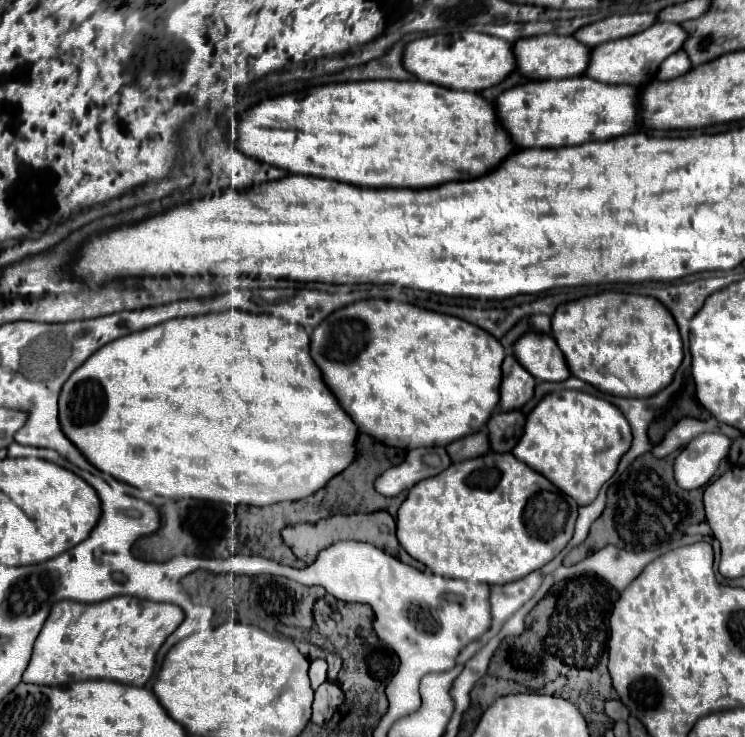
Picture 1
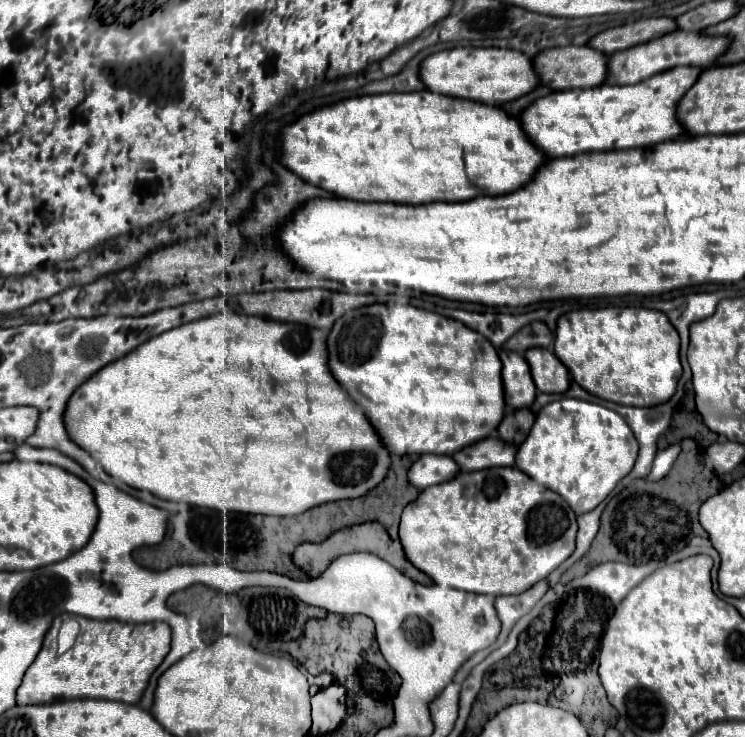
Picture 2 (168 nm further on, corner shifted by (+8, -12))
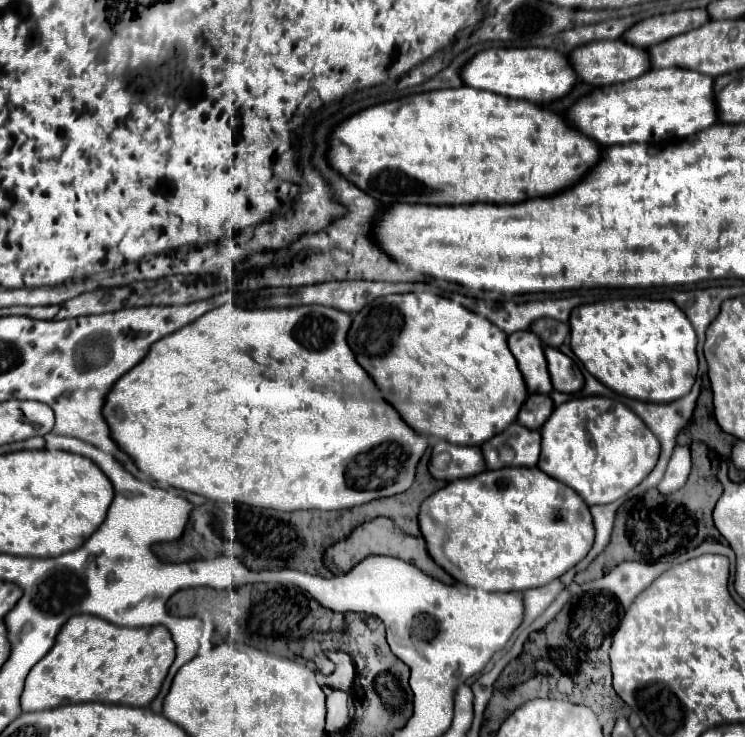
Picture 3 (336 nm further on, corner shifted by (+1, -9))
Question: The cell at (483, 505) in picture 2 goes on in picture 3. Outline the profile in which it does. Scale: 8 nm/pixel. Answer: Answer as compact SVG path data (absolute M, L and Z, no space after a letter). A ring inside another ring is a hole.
M537 467L483 471L475 477L449 483L421 505L419 527L429 555L457 579L452 585L467 585L467 591L477 593L523 593L531 587L543 587L575 567L589 553L595 539L589 505L571 487Z

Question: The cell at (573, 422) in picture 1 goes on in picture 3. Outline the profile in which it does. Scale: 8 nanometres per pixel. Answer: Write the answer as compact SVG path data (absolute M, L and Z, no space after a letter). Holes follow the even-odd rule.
M599 395L573 397L571 401L557 405L547 423L541 427L541 435L543 449L537 467L543 469L547 475L563 481L571 489L575 489L589 505L607 505L627 495L653 471L661 451L659 439L629 407Z

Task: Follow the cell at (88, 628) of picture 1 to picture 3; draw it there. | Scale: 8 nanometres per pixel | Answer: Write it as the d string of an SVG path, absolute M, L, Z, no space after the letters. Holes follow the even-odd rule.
M73 615L59 631L53 649L27 675L25 691L21 695L21 709L25 713L45 711L45 709L55 709L59 705L83 703L83 701L149 707L147 703L151 703L157 697L173 659L175 659L175 643L165 627L131 629L131 627L117 627L93 615Z

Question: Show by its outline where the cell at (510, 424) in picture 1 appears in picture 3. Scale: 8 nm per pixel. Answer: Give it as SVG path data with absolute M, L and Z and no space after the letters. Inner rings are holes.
M533 393L527 397L527 401L523 403L523 407L519 411L519 423L529 427L529 429L541 429L543 423L553 413L553 407L555 405L553 405L553 399L549 395Z

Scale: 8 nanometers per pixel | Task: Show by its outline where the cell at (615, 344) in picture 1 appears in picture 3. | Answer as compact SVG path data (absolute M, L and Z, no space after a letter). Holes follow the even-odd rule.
M669 299L661 301L599 301L579 305L571 311L569 317L571 325L571 349L585 365L585 369L597 377L609 389L639 401L653 401L653 403L667 403L687 395L695 383L699 371L699 357L697 357L697 335L691 321L685 313Z

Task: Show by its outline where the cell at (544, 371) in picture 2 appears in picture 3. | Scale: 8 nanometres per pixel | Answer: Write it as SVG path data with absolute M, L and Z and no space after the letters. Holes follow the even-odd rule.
M545 347L551 383L555 391L561 393L577 393L583 387L583 375L575 361L571 361L565 353L555 347Z

